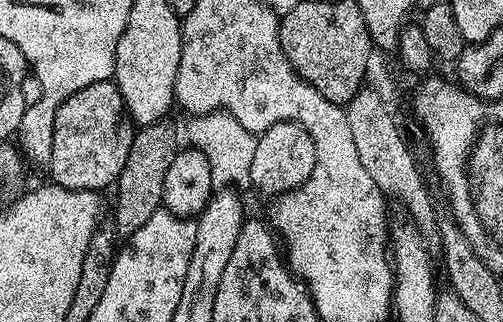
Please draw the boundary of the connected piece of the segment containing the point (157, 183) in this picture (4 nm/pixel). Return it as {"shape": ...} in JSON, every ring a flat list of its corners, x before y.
{"shape":[[171,117,158,120,154,124,146,124,137,129,134,140,130,144,130,156,126,156,122,172,116,178,114,191,116,190,116,222,114,229,121,239,126,240,154,212,161,209,164,204,164,189,166,188,166,171,174,156,182,149,182,130,172,123]]}

